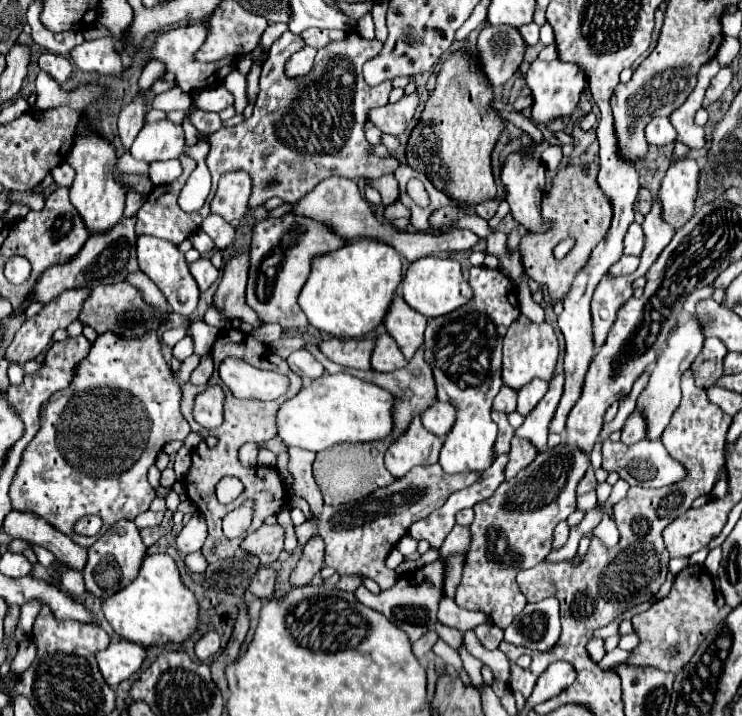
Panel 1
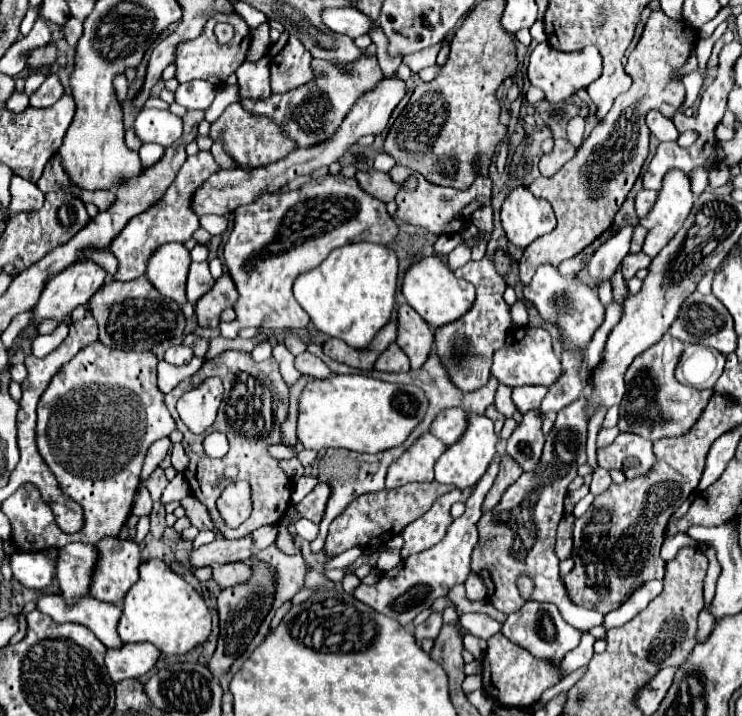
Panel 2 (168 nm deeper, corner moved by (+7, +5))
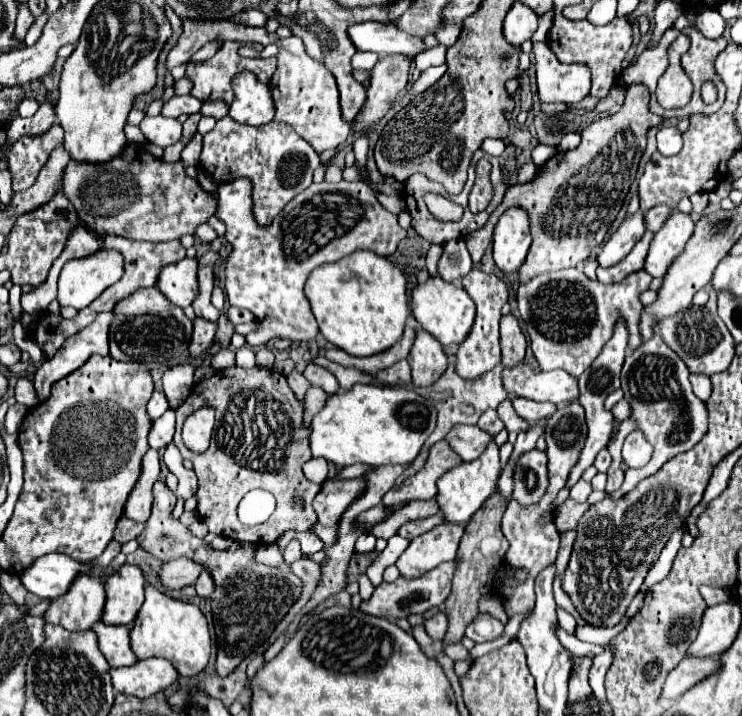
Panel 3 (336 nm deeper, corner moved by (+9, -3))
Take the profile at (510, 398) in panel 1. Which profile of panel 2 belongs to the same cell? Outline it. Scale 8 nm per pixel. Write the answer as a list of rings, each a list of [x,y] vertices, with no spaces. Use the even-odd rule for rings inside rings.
[[[499,386],[499,388],[497,388],[495,408],[497,408],[501,414],[505,414],[507,418],[513,418],[513,420],[521,422],[521,414],[519,414],[519,410],[515,408],[515,404],[511,402],[511,388],[505,388],[505,386]]]

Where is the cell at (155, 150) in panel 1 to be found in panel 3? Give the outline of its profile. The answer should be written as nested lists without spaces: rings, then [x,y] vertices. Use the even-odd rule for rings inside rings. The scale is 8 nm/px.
[[[145,116],[139,128],[145,134],[147,142],[157,144],[161,148],[175,144],[181,134],[181,122],[175,118],[163,118],[163,116],[153,116],[153,118]]]

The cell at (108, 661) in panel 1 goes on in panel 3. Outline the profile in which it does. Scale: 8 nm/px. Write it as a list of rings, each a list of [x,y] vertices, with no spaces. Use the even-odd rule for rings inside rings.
[[[165,658],[139,660],[135,666],[111,670],[113,688],[121,694],[129,694],[137,698],[155,696],[157,692],[177,682],[177,678],[179,678],[179,672]]]

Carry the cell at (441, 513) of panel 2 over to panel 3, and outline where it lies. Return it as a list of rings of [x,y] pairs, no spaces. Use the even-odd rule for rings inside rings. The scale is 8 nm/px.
[[[435,526],[433,530],[411,540],[409,548],[399,556],[395,566],[403,578],[421,578],[441,562],[455,560],[455,552],[465,528]]]

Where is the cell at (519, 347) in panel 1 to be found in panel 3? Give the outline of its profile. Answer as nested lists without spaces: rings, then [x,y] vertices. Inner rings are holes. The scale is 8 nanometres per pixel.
[[[521,362],[513,370],[505,368],[503,382],[511,396],[523,396],[537,402],[551,402],[561,406],[579,398],[575,376],[563,370],[551,370],[547,374],[541,374],[535,372],[529,364]]]

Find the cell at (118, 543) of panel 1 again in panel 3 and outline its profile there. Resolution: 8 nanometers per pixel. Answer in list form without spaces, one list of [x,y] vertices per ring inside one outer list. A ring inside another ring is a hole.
[[[125,564],[113,574],[107,584],[107,602],[103,610],[103,622],[113,626],[131,626],[143,604],[145,578],[137,566]]]

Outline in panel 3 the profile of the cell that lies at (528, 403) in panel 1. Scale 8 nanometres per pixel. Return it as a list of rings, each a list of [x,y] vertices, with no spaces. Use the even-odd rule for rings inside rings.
[[[513,398],[513,408],[521,418],[525,418],[531,424],[537,424],[537,422],[549,418],[557,410],[555,404],[535,402],[535,400],[527,400],[527,398]]]

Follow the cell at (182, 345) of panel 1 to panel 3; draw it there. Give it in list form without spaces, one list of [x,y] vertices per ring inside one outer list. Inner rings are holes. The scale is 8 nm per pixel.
[[[185,364],[185,366],[173,366],[169,372],[163,374],[163,392],[173,410],[177,410],[177,406],[181,406],[181,402],[191,394],[193,372],[195,366]]]

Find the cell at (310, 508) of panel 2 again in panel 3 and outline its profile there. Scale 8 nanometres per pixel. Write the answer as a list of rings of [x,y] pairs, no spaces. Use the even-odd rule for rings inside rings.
[[[327,478],[323,482],[321,492],[313,500],[313,510],[317,512],[317,524],[313,532],[325,542],[325,546],[331,546],[337,542],[337,530],[339,520],[343,512],[367,490],[367,482],[363,478],[357,480],[331,480]]]

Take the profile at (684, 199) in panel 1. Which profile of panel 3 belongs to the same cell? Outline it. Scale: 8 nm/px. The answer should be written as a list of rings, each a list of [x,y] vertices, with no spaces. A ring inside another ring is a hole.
[[[675,210],[667,224],[653,238],[645,260],[645,270],[655,278],[663,278],[673,260],[683,252],[687,240],[693,234],[693,228],[693,220],[687,214]]]

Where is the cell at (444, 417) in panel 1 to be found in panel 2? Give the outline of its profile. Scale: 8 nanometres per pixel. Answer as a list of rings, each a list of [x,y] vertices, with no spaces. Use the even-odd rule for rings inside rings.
[[[461,408],[441,410],[441,414],[435,416],[429,428],[429,432],[435,434],[439,440],[443,440],[447,446],[457,442],[463,430],[465,430],[465,412]]]

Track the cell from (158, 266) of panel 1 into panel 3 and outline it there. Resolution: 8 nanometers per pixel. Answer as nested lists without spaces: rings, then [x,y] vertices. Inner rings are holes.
[[[183,258],[181,262],[175,262],[171,266],[163,268],[163,274],[159,276],[159,290],[181,308],[187,308],[193,304],[199,292],[197,282],[197,258]]]

